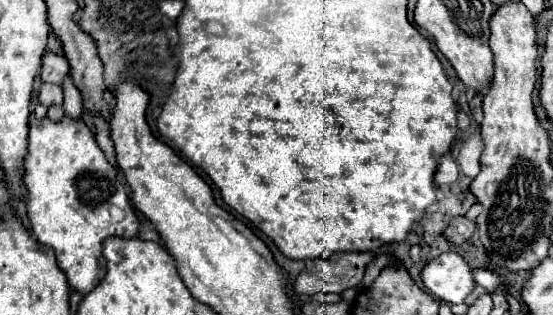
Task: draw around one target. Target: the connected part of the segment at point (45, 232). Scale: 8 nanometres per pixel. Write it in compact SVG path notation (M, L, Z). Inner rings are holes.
M66 115L60 123L48 117L30 119L24 169L28 219L36 239L54 249L58 267L66 273L72 289L82 295L92 291L106 275L102 241L110 235L134 237L138 233L138 219L132 213L124 185L118 181L118 171L108 163L88 125ZM116 213L124 217L116 219Z

